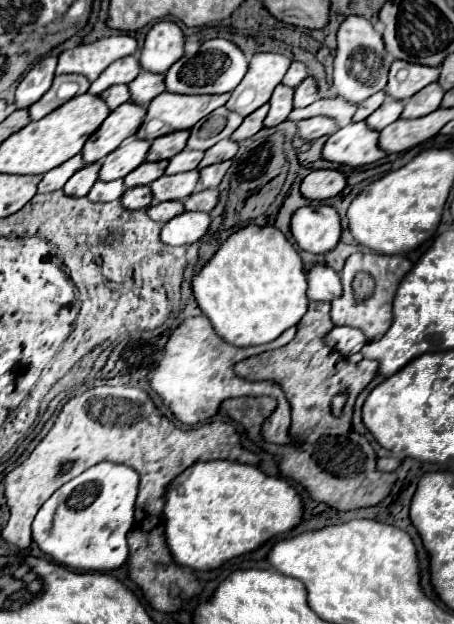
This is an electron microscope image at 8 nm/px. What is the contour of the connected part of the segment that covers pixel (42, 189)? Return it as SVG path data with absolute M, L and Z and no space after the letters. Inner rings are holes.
M79 153L79 155L71 157L71 159L67 159L63 165L51 169L47 175L43 175L43 179L39 183L39 193L51 193L51 191L61 189L69 181L69 177L73 173L77 173L83 165L85 165L83 163L83 155Z

